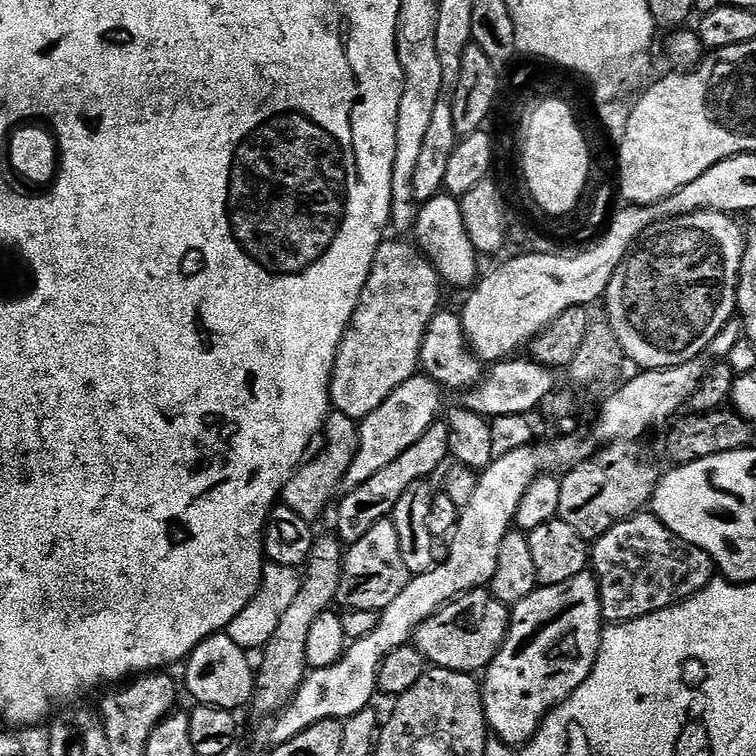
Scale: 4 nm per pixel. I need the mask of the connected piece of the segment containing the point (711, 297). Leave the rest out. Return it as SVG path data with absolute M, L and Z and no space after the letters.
M691 212L688 216L673 216L661 219L650 225L643 232L636 243L632 245L627 258L614 270L614 274L608 283L608 289L602 297L602 304L608 307L606 319L612 325L612 332L616 335L616 341L620 343L620 351L625 357L628 356L640 370L655 370L658 368L676 368L679 364L693 363L703 352L711 349L714 338L729 322L737 315L736 306L736 282L740 278L740 259L744 257L744 241L746 239L745 229L740 229L735 224L733 217L726 212Z

